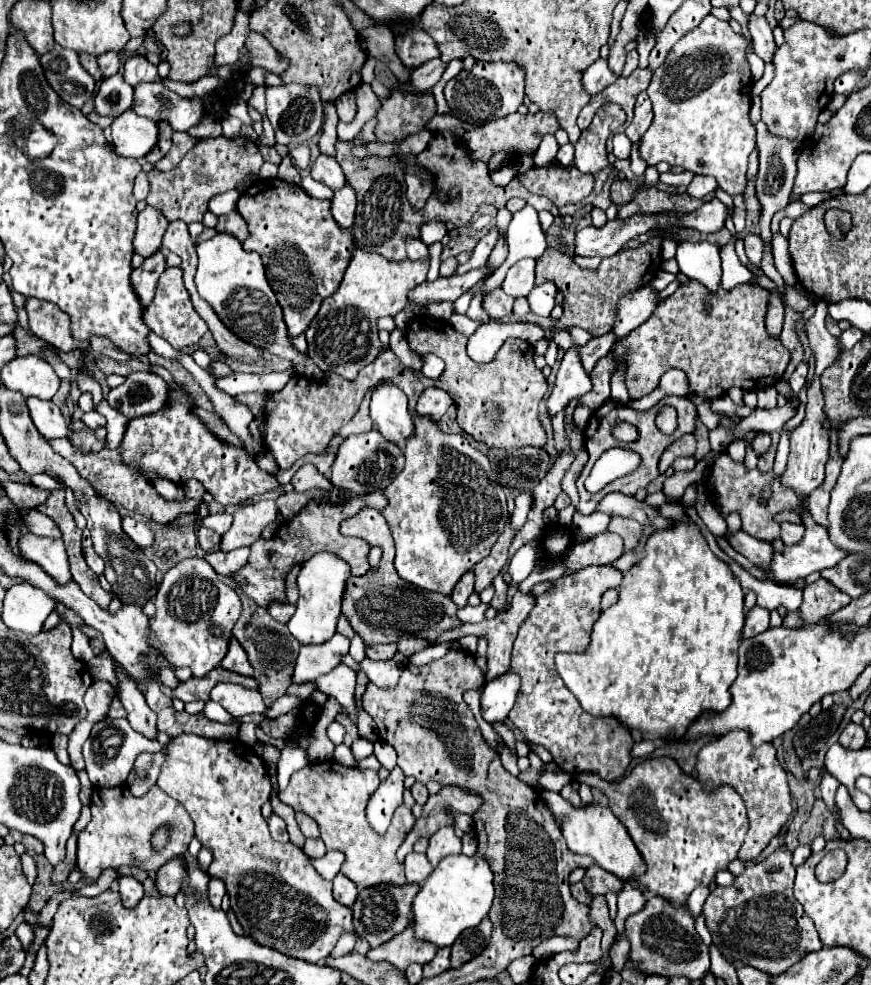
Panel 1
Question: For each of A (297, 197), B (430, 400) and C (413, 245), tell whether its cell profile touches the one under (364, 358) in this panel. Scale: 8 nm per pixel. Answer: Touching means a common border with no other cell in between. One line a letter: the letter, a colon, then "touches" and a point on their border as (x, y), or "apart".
A: touches (334, 292)
B: apart
C: touches (417, 259)

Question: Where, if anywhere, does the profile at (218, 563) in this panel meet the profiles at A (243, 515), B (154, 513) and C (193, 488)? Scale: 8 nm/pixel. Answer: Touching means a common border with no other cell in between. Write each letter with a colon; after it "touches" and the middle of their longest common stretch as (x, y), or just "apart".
A: touches (234, 549)
B: apart
C: apart

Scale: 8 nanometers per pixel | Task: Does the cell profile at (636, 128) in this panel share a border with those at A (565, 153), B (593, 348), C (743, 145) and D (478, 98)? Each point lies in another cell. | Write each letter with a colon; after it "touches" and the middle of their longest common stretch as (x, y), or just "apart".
A: apart
B: apart
C: touches (652, 113)
D: apart

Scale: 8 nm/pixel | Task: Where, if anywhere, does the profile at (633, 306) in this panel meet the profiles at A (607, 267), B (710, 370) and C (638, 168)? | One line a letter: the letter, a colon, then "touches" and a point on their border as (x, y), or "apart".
A: touches (621, 298)
B: touches (640, 324)
C: apart

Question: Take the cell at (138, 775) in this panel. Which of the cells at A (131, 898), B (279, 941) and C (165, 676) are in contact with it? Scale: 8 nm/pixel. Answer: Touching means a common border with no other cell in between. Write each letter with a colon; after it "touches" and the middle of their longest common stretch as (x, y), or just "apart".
A: apart
B: touches (162, 765)
C: apart

